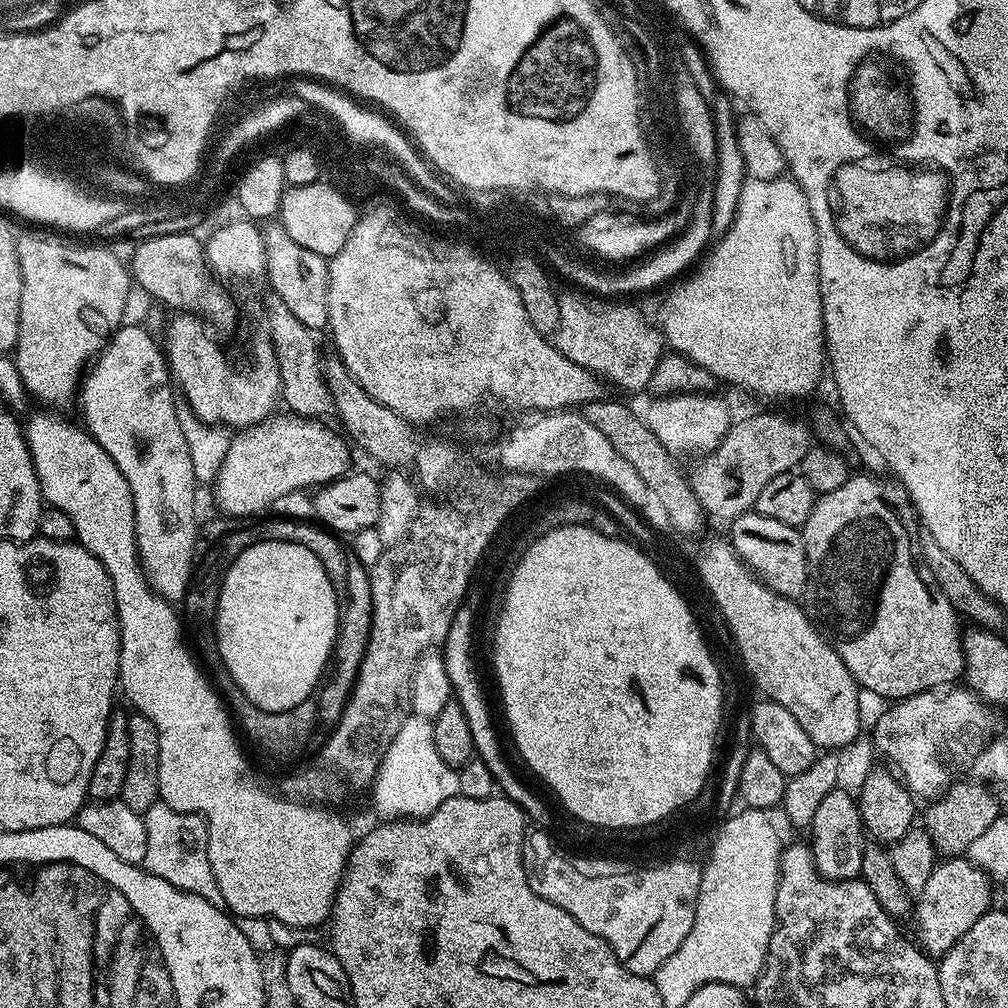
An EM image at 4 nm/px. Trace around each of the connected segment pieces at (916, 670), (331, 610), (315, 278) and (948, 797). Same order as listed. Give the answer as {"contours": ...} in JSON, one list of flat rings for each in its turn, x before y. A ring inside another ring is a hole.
{"contours":[[[849,475,838,490,821,492,817,495,814,510,810,510,810,518,802,525,802,535,804,538,804,549,808,559,808,588,804,591,802,597,802,607,808,614,808,619,816,625,821,636,827,640,842,658,846,670,856,679,857,685,865,693,873,692,876,696,885,696,888,702,905,700,907,696,916,696,920,692,931,692,933,690,943,689,945,686,952,686,957,683,964,675,964,646,962,643,962,623,961,617,957,615,950,602,941,594,934,594,933,589,927,588,922,578,917,572,917,561,914,558,914,540,908,537,908,532,904,529,902,521,896,517,896,512,891,503,883,500,881,491,885,485,881,481,876,481,872,476]],[[257,540,255,544,242,550,242,554,238,554,236,561,228,565,223,576,219,581,218,595,216,596,218,606,215,608,214,637,216,636,216,648,220,651,220,660,224,663,229,678,240,687,241,694,248,699,247,703,253,708,259,708,261,712,288,712,294,706,305,703,311,697,308,695,311,692,313,695,317,691,318,685,329,667,332,649,336,647,336,632,340,628,341,606,337,585,332,583,322,562,318,562,318,558,314,558,314,554,310,550,306,550,306,546,291,544,288,540]],[[279,222,269,223,269,228,263,229,264,246,265,246,265,270,266,281,273,288,275,299,284,303,286,310,290,310,290,314,294,314,294,318,298,318,298,322,302,322,302,326,313,330,322,330,328,328,328,260,323,256,314,254,314,250,306,250,306,246,298,246,298,242,294,242,294,238,290,238,290,234,286,234,286,230]],[[967,778,949,783,948,787,923,809,922,824,937,853,944,858,960,858,967,853,971,842,977,840,990,824,1002,816,997,793,987,783]]]}

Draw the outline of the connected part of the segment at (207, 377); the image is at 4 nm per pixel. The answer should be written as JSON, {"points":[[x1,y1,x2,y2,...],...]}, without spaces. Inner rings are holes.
{"points":[[185,312,173,316,176,317,169,322,166,330,165,359,173,381,186,398,187,407,200,421,213,426,234,426,233,429,243,430,251,424,261,424,277,411,280,371,277,354,267,338,253,342,248,358,252,372,244,372,231,366,213,338,204,331,206,326,201,319,193,313]]}

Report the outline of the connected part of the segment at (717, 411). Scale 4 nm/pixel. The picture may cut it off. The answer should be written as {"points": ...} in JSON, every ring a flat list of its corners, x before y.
{"points":[[669,393,658,397,644,414,644,421,656,438,671,454,682,458,686,454,705,456,717,448,732,425,725,402,711,393]]}

